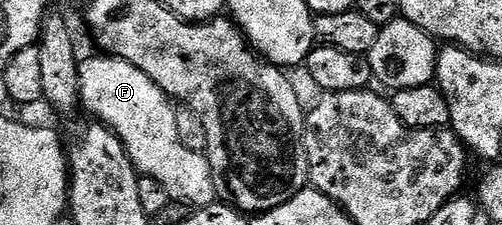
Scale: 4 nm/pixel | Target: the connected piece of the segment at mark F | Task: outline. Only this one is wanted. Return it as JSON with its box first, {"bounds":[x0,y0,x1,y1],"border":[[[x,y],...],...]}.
{"bounds":[78,56,215,208],"border":[[[97,56],[98,58],[83,57],[78,64],[80,76],[81,105],[86,106],[90,114],[95,114],[101,125],[110,127],[114,135],[121,140],[126,149],[126,155],[134,161],[134,168],[139,175],[146,175],[152,180],[159,181],[167,190],[169,197],[194,206],[190,208],[205,208],[215,205],[214,181],[210,179],[210,163],[199,151],[184,148],[178,135],[178,110],[169,94],[166,94],[140,68],[125,62],[117,56]]]}

